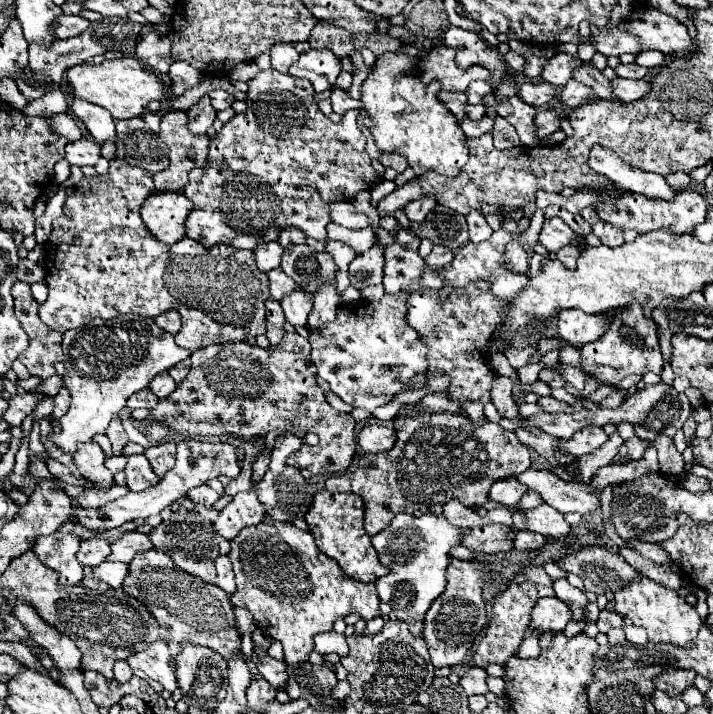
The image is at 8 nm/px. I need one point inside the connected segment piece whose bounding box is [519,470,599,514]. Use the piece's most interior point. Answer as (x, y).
(564, 496)

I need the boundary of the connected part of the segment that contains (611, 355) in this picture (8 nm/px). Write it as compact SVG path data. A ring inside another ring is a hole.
M627 306L627 314L623 314L623 318L615 318L615 322L611 322L611 330L607 330L603 338L581 348L583 372L605 384L617 384L629 374L661 374L663 364L665 362L657 342L657 326L651 318L645 318L639 306Z

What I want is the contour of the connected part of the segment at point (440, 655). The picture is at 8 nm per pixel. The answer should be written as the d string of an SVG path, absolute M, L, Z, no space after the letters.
M463 560L449 562L445 574L447 578L445 592L427 610L425 626L423 626L423 638L427 642L431 662L435 668L461 664L467 652L473 648L475 640L479 638L481 630L485 628L487 610L485 610L485 600L481 596L481 590L487 576L489 576L489 566L483 562L463 562Z

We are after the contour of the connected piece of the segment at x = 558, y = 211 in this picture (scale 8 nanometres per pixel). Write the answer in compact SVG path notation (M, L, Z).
M549 206L549 208L545 210L545 218L553 218L553 216L561 218L561 220L563 220L573 232L577 232L579 236L586 237L591 234L591 226L581 218L581 214L572 214L558 206Z

